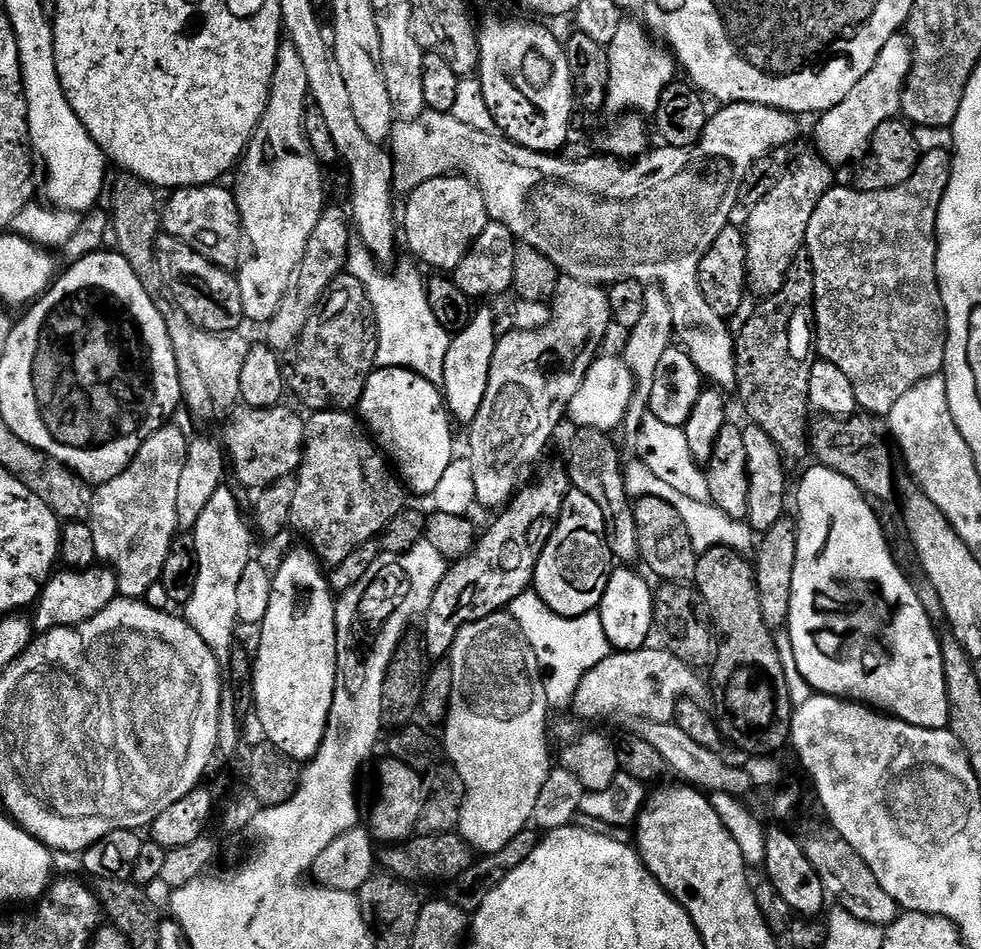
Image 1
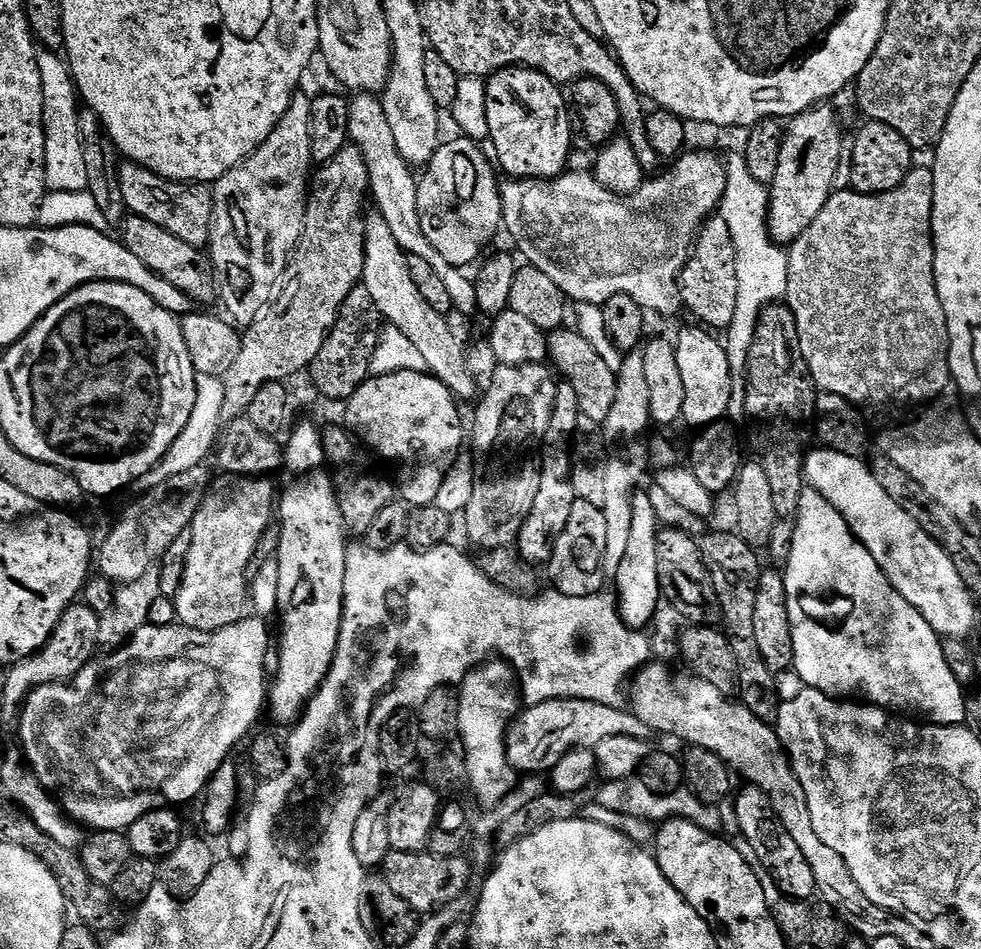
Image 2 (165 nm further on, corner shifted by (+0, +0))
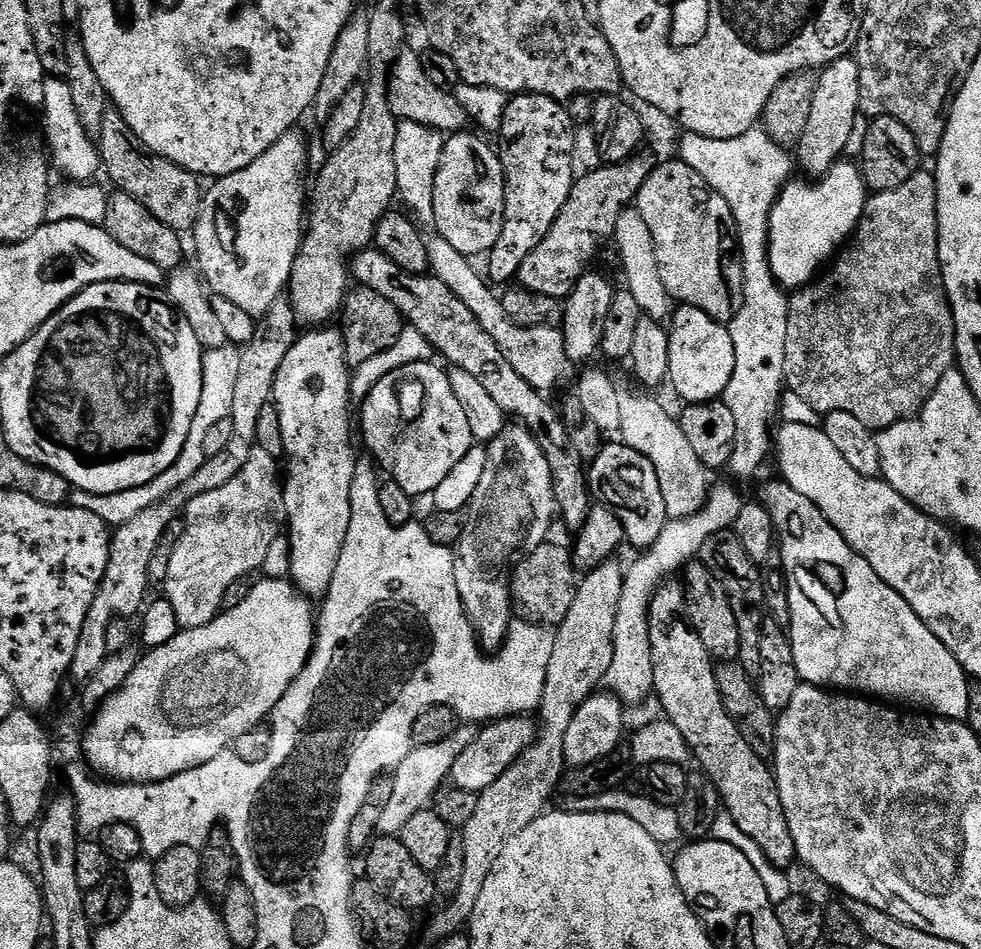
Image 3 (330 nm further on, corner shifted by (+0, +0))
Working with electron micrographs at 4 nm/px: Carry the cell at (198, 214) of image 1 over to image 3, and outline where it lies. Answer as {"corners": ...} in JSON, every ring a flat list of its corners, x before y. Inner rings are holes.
{"corners":[[115,110,105,114,98,147,103,171,106,176,108,172,109,178,116,183,115,187,119,191,142,202,142,206,146,206,146,210,150,210,150,214,154,214,158,222,170,226,176,232,187,234,195,229,200,217,202,199,201,181,195,174,145,150,144,143,137,138,134,130,126,126,126,118,122,118,122,114]]}

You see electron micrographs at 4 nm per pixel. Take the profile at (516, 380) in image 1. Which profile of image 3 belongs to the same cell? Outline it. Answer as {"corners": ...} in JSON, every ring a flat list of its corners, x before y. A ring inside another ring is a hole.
{"corners":[[519,422,509,423,502,434,487,441,486,447,486,470,482,470,482,482,478,482,478,490,474,490,472,500,468,503,466,530,454,549,454,582,466,614,472,619,472,629,476,632,481,649,485,653,495,654,508,639,514,624,512,574,531,552,538,550,538,546,549,539,552,516,554,520,558,509,552,489,550,462,546,462,546,454,542,454,542,446,538,446,536,436,530,429]]}

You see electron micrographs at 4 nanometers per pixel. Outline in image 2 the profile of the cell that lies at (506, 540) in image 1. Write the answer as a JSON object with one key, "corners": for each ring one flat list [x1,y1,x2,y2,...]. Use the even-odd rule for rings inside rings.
{"corners":[[567,382,557,383,554,410,550,410,550,426,546,426,546,434,538,453,540,458,538,494,534,497,534,510,530,510,530,514,524,520,518,541,518,555,527,564,547,565,558,534,566,530,566,521,570,518,570,506,574,506,577,500,572,485,572,450,576,423,580,415,578,394,574,394,574,386,570,386]]}

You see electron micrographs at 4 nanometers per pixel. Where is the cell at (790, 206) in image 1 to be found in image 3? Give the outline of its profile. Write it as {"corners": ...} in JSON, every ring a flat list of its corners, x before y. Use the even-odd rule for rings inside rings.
{"corners":[[852,56,835,60,816,76,814,106,810,110,810,122,802,133,798,149,798,168,809,172,809,177,825,176,841,159,856,132,856,116,860,111,860,87,858,86,858,62]]}

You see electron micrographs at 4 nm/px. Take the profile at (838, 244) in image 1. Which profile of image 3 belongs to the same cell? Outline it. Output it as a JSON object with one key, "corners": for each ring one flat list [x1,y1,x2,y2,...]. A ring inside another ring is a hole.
{"corners":[[921,170,915,172,910,178,906,178,906,182,902,182,902,186,898,186,898,190,886,190,869,195,868,205,864,207,860,224,852,233,846,251,835,257,834,263,823,275,813,280,811,284,806,284,803,288,791,293,788,301,788,325,786,326,786,350,784,351,784,384,787,391,798,394,798,398,802,398,802,402,808,404,817,414,830,412,854,414,854,418,864,422,868,428,883,430,898,422,911,420,912,417,918,416,924,409,924,403,934,394,938,382,942,382,942,374,946,374,956,363,956,323,948,295,944,289,944,275,938,254,936,177,931,171]]}

